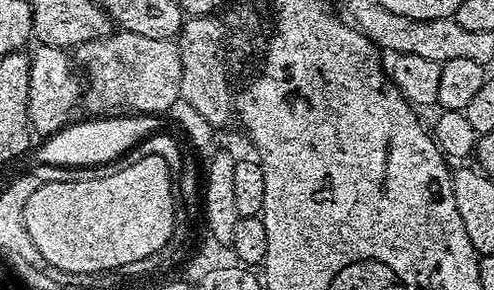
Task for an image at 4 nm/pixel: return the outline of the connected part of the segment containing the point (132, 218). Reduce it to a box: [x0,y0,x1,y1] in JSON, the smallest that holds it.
[25,155,176,274]

